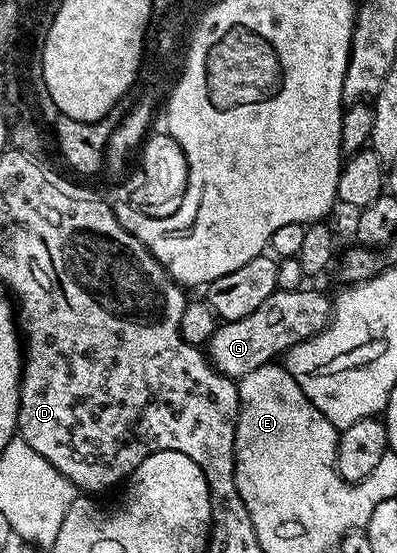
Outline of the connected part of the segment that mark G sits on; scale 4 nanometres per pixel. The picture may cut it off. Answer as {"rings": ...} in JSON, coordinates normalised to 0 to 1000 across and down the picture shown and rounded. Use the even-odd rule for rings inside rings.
{"rings":[[[698,523],[650,552],[650,559],[640,559],[640,566],[599,580],[557,582],[519,622],[519,640],[534,662],[574,685],[602,689],[620,675],[640,675],[640,667],[688,655],[741,622],[771,617],[824,591],[836,575],[839,542],[806,526],[766,524]]]}

